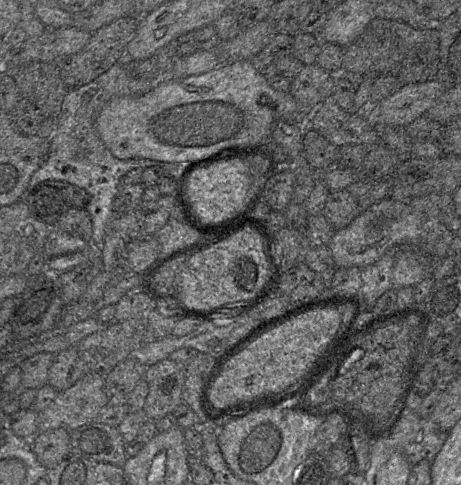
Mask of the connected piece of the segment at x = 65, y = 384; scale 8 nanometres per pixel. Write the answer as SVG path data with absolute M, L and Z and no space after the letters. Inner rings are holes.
M72 347L55 355L48 374L48 384L57 392L62 392L72 387L85 375L83 361Z

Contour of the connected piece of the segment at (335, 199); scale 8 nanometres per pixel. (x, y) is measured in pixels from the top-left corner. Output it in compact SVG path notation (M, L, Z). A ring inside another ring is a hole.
M347 189L331 191L323 215L335 230L348 226L359 213L358 199Z

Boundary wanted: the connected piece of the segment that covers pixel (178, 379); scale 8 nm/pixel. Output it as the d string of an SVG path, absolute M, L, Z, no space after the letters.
M164 359L147 367L145 380L149 387L142 411L146 419L155 422L167 414L173 414L182 403L185 364Z

